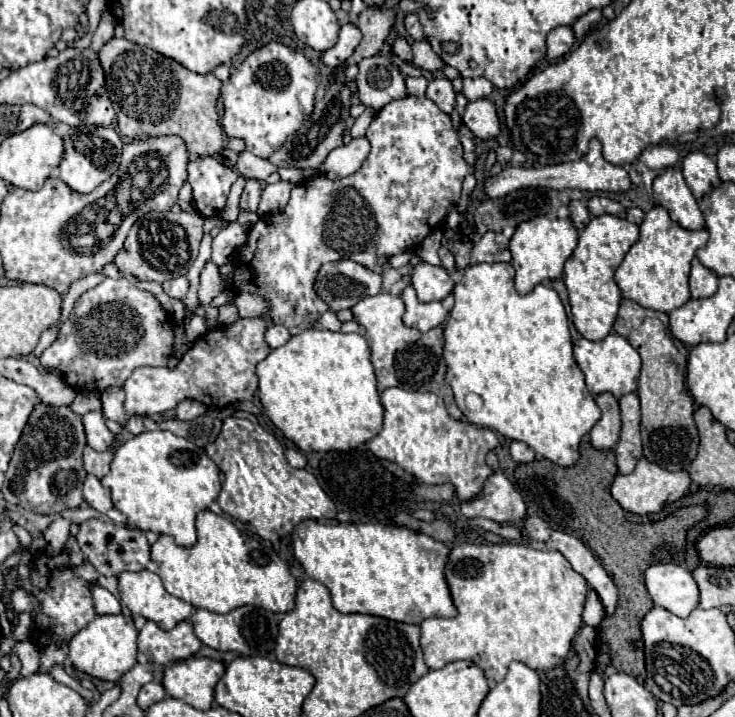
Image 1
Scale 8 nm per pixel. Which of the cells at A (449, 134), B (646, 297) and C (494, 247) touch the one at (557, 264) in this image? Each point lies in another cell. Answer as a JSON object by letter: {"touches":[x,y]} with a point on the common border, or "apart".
{"A":"apart","B":"apart","C":{"touches":[510,251]}}

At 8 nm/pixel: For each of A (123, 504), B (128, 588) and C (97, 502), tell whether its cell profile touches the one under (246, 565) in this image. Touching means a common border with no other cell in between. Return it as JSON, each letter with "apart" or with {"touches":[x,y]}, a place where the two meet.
{"A":{"touches":[195,530]},"B":{"touches":[172,594]},"C":"apart"}

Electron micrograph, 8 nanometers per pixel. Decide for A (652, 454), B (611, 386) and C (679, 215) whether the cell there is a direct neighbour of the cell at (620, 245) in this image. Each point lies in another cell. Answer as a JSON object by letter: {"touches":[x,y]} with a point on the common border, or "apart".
{"A":{"touches":[617,314]},"B":{"touches":[597,340]},"C":"apart"}

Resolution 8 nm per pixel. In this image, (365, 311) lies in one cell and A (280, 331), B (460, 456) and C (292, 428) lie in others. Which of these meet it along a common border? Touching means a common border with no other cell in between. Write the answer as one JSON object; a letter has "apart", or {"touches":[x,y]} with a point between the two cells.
{"A":"apart","B":{"touches":[426,391]},"C":{"touches":[372,363]}}

